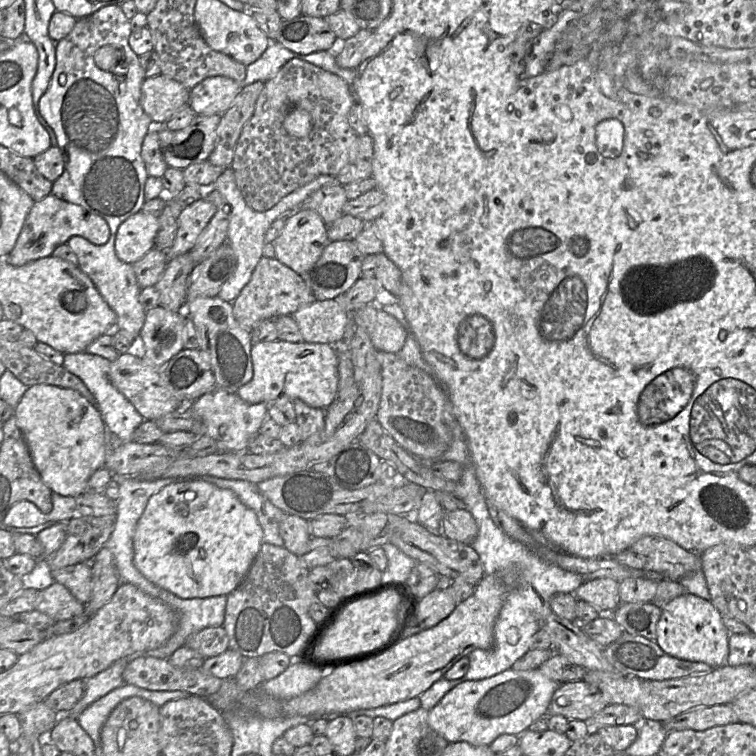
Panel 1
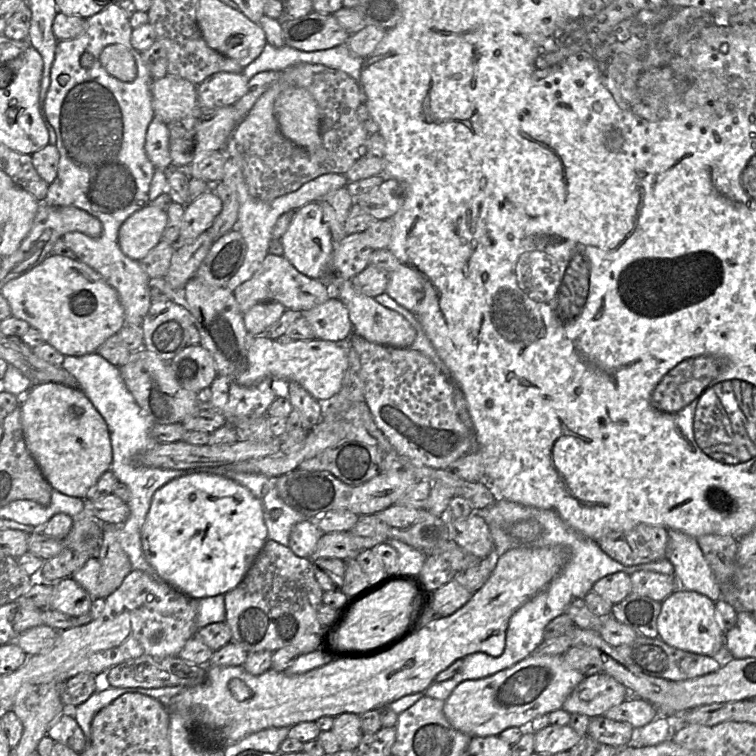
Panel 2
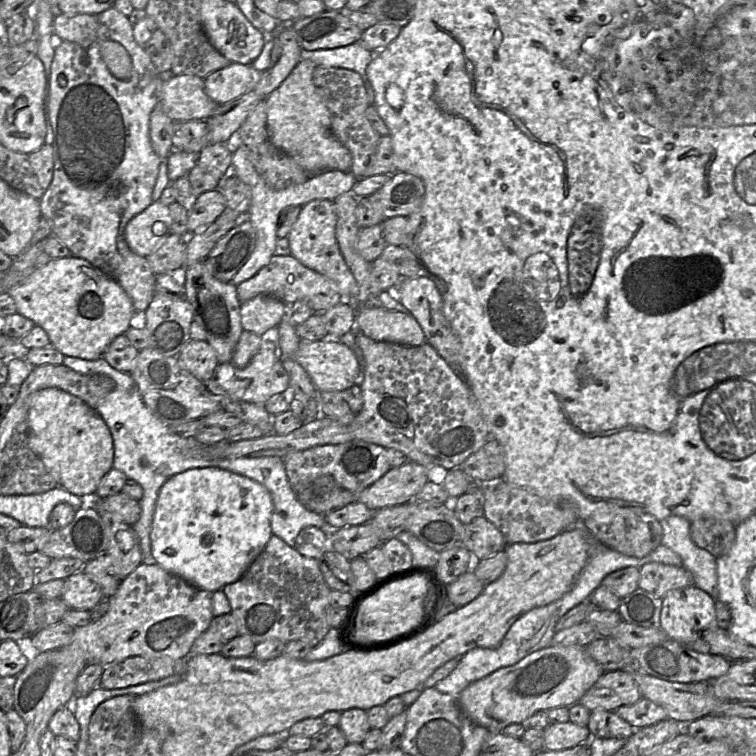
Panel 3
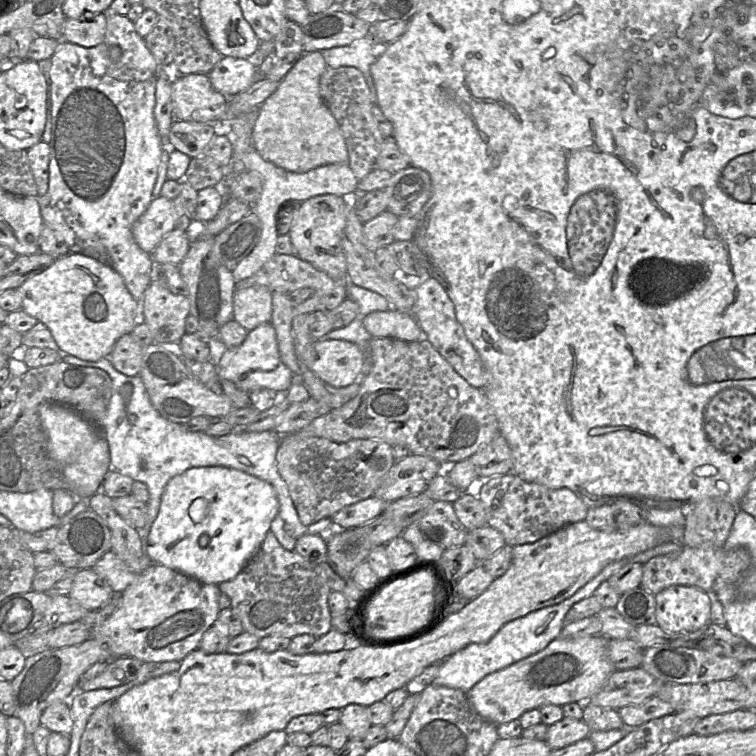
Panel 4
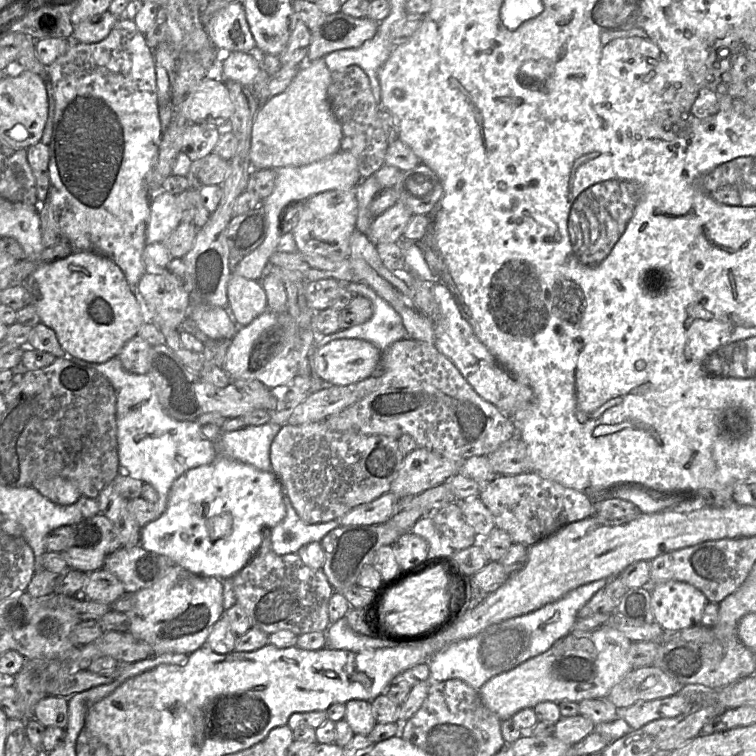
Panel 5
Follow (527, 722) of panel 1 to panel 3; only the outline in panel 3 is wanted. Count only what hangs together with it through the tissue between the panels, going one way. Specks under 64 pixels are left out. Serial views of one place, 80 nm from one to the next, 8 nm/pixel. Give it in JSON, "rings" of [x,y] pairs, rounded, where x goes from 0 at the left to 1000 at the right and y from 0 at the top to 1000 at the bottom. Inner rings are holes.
{"rings":[[[726,853],[708,861],[680,880],[661,884],[643,896],[619,906],[604,927],[614,946],[649,970],[661,970],[673,958],[689,958],[713,939],[749,935],[765,930],[774,915],[786,906],[799,886],[776,864],[772,854]]]}

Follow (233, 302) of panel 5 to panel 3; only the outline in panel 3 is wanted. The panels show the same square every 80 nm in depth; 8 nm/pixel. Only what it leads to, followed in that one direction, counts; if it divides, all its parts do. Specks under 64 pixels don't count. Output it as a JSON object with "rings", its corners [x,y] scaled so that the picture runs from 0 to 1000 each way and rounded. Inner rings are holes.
{"rings":[[[341,390],[317,402],[319,431],[341,444],[361,440],[378,411],[378,402],[360,392]]]}

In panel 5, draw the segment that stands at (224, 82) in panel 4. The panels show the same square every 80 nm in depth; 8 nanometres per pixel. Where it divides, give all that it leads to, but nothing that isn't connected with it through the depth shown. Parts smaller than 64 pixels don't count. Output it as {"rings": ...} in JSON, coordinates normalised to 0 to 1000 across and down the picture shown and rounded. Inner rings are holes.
{"rings":[[[306,67],[298,70],[294,85],[295,106],[310,106],[331,114],[344,94],[344,85],[332,69]]]}

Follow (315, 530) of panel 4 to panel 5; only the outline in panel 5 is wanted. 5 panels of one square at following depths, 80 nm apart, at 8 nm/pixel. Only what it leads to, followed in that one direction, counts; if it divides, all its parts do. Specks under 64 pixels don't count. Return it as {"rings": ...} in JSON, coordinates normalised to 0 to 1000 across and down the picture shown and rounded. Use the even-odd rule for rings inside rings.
{"rings":[[[87,468],[86,474],[120,487],[139,497],[151,513],[153,522],[153,562],[156,607],[159,622],[171,630],[201,642],[208,652],[206,664],[209,684],[220,675],[222,655],[229,638],[246,623],[280,612],[287,606],[300,606],[328,614],[345,623],[360,623],[357,593],[361,581],[373,562],[353,560],[344,563],[325,563],[313,570],[295,570],[286,562],[265,562],[259,557],[235,557],[221,549],[214,541],[204,512],[193,495],[168,492],[155,472],[138,480],[120,480]],[[377,649],[374,659],[378,683],[357,701],[360,726],[366,734],[393,731],[398,722],[425,717],[431,706],[451,696],[447,688],[406,693],[396,684]]]}

